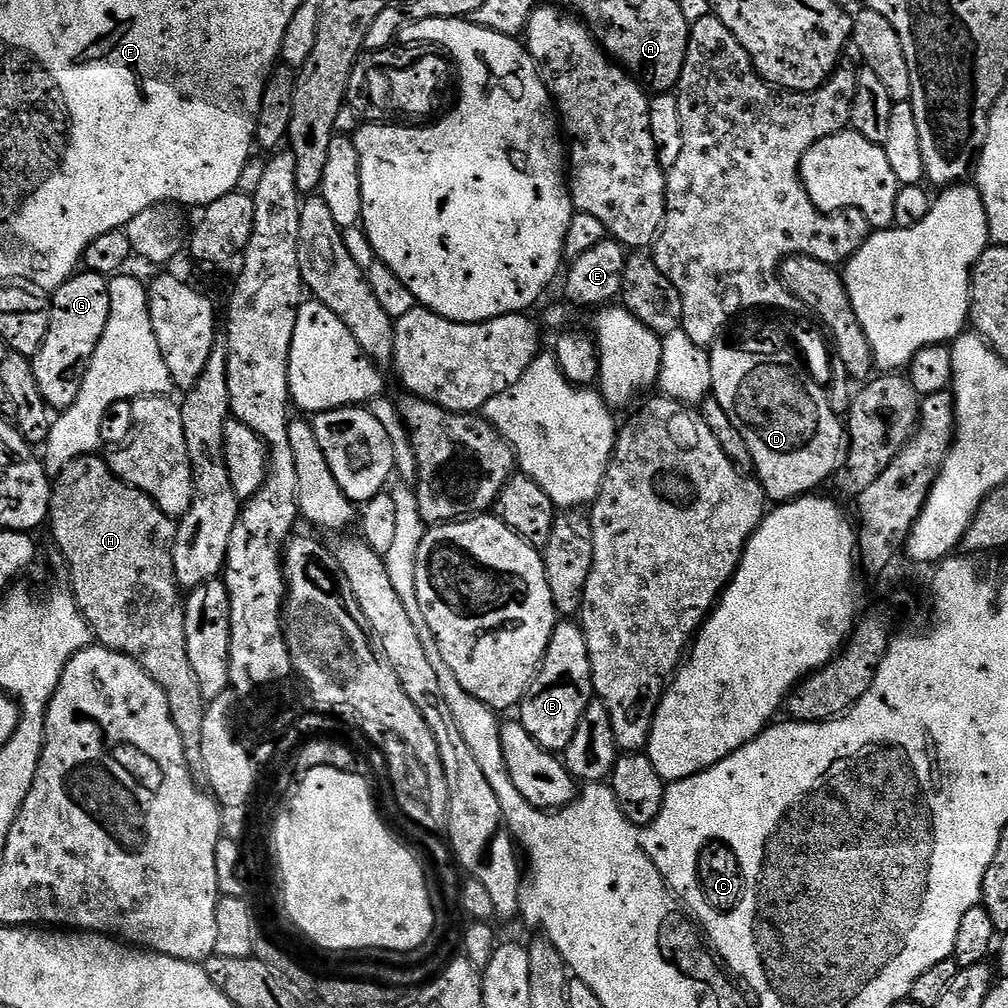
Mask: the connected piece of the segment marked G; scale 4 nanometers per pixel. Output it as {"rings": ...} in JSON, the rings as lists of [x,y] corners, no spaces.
{"rings":[[[80,270],[61,288],[51,293],[50,330],[46,330],[46,338],[36,355],[31,357],[31,361],[34,366],[34,378],[38,381],[38,390],[42,390],[42,398],[53,410],[67,410],[74,406],[74,398],[78,398],[78,390],[82,390],[86,370],[110,318],[108,282],[107,276]]]}

